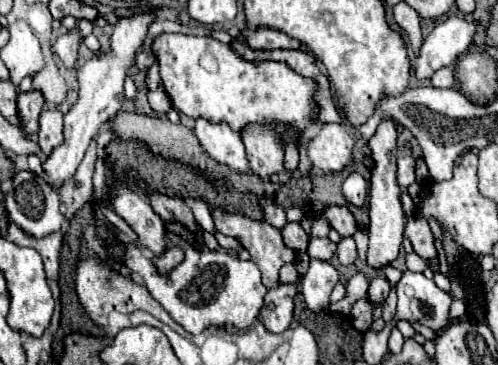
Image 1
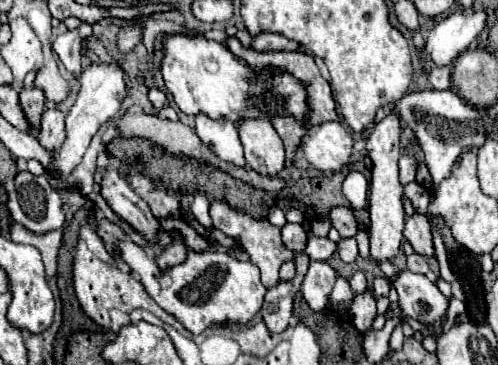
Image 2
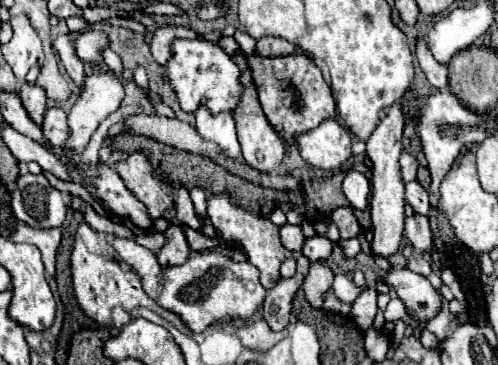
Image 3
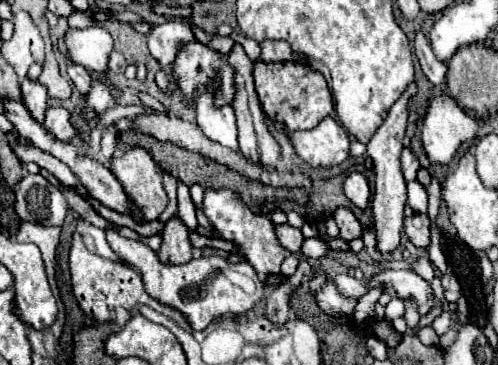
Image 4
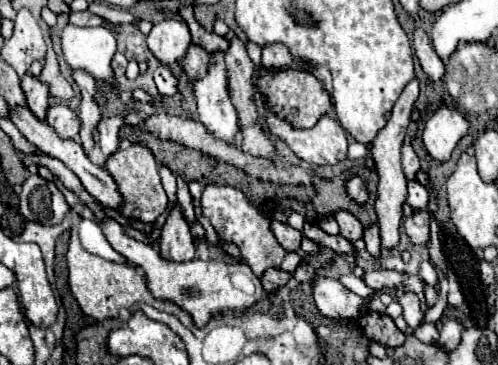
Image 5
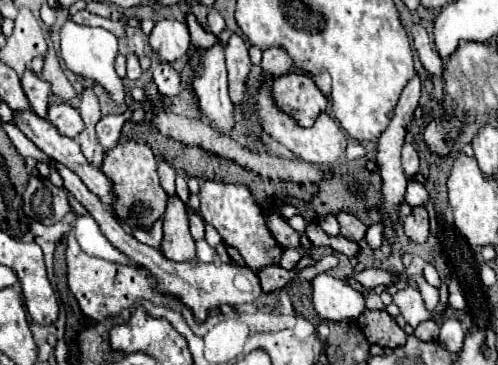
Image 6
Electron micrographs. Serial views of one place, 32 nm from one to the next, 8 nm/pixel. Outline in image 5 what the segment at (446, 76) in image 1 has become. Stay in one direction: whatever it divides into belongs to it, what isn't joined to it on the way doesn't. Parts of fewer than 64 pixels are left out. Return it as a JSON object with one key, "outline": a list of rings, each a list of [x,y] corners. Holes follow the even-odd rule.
{"outline":[[[416,28],[414,30],[414,52],[416,52],[416,56],[420,60],[420,66],[426,72],[426,76],[432,82],[440,82],[444,78],[446,66],[436,56],[436,52],[434,52],[434,48],[430,44],[430,38],[426,36],[426,32],[422,28]]]}

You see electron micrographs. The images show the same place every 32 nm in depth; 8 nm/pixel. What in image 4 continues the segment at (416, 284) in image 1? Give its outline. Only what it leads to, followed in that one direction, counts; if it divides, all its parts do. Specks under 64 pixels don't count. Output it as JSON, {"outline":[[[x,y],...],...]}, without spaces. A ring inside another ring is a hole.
{"outline":[[[384,270],[374,276],[374,284],[378,288],[384,288],[384,286],[394,288],[398,298],[412,300],[420,316],[426,316],[438,304],[438,298],[434,296],[430,282],[426,282],[412,270]]]}

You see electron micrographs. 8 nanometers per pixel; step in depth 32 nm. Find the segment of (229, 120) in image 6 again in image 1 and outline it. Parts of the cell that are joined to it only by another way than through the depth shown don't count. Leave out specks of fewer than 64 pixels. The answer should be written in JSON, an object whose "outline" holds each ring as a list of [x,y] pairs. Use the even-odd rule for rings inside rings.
{"outline":[[[198,118],[194,134],[204,152],[212,156],[212,160],[216,160],[218,164],[226,164],[234,172],[250,172],[242,138],[238,132],[230,130],[228,124],[210,124]]]}

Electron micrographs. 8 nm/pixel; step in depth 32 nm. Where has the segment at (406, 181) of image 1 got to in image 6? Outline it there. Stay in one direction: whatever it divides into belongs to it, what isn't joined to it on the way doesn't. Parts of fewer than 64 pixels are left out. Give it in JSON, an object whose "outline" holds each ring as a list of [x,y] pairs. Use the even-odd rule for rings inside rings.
{"outline":[[[404,144],[404,148],[402,148],[402,166],[404,166],[406,178],[414,178],[414,174],[420,168],[418,154],[416,154],[416,150],[414,150],[412,144]]]}

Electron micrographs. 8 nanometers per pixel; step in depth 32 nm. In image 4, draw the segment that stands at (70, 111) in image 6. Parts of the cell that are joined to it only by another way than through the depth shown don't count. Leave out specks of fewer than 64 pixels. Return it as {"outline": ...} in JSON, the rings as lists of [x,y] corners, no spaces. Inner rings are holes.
{"outline":[[[48,108],[44,128],[48,128],[56,140],[72,140],[76,134],[70,124],[70,112],[66,108]]]}

